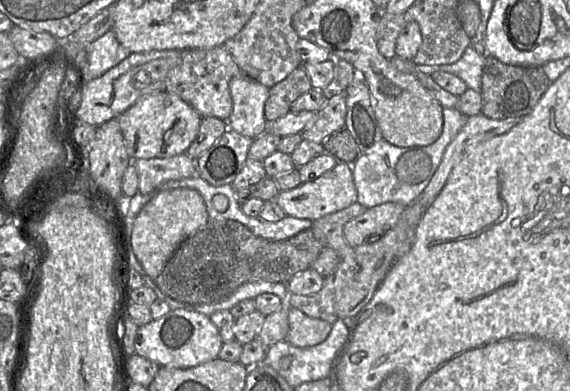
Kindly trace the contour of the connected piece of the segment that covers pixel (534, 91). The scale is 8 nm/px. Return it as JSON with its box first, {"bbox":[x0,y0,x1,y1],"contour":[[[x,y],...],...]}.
{"bbox":[482,53,551,119],"contour":[[[485,53],[482,72],[482,114],[491,119],[522,118],[536,106],[551,82],[542,66],[516,66],[505,64]]]}

